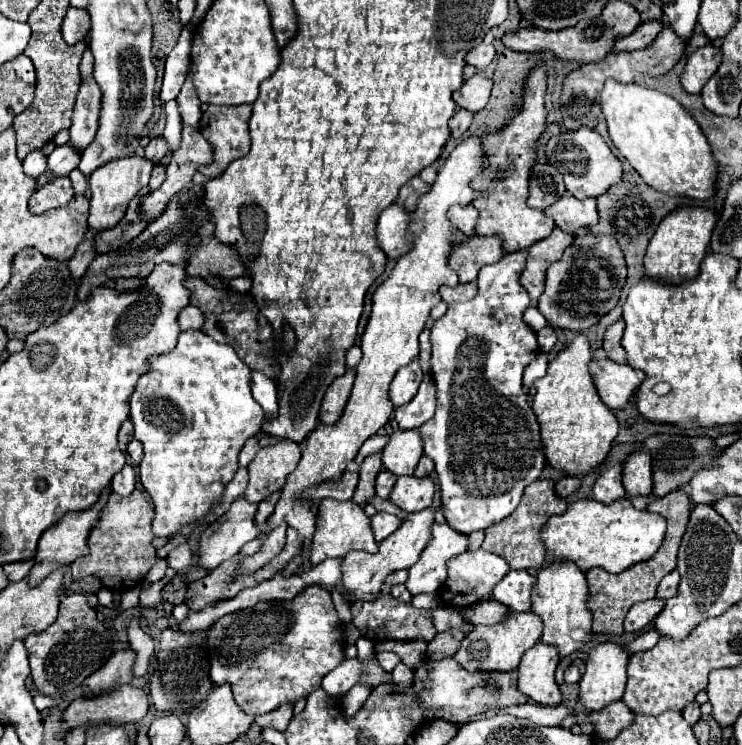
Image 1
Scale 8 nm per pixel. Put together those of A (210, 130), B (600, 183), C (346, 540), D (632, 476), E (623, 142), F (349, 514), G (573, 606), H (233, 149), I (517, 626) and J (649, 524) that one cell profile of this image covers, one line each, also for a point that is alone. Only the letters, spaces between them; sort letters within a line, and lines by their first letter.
A H
B
C F
D
E
G
I
J

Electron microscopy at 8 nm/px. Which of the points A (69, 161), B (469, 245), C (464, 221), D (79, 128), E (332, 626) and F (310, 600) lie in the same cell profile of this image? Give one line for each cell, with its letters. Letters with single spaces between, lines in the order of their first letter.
A
B
C
D
E F

